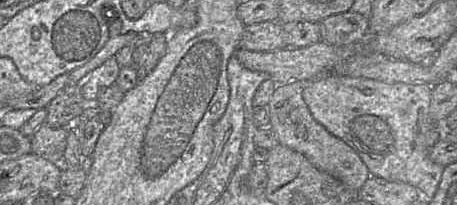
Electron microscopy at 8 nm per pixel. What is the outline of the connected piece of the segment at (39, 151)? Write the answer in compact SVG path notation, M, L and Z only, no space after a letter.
M42 124L31 137L31 152L61 165L68 133L69 127Z

